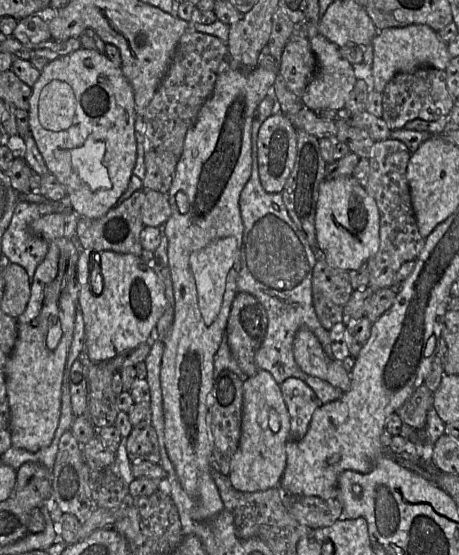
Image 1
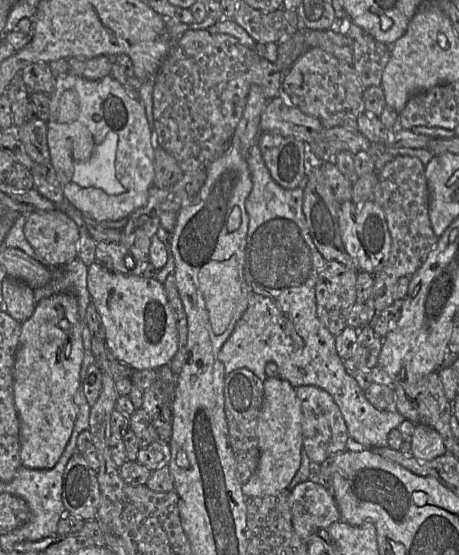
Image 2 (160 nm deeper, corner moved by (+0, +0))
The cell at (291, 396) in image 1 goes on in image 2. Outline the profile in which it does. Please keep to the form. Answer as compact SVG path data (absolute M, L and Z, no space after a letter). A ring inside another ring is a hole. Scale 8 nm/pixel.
M316 386L295 388L302 414L303 452L316 464L322 464L329 456L345 450L366 449L349 436L346 422L333 398Z

